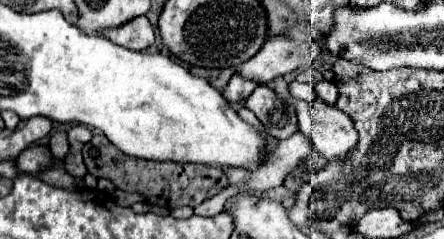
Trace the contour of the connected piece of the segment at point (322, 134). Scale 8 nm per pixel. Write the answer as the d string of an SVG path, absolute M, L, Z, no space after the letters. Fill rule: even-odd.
M278 77L278 79L274 81L274 91L276 91L286 103L292 103L292 105L296 107L298 121L300 121L300 129L310 137L314 149L316 149L320 155L324 155L328 161L346 159L348 153L358 145L358 131L354 129L352 119L350 119L344 111L340 111L340 109L336 109L334 105L328 105L328 103L324 103L324 101L322 101L322 103L320 103L320 101L304 103L304 101L292 99L290 89L288 89L288 83L286 83L282 77Z

